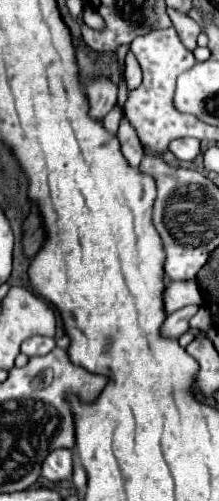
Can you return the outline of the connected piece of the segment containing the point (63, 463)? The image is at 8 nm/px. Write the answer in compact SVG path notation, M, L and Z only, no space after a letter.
M56 449L42 463L42 477L50 483L60 483L72 477L72 451Z

